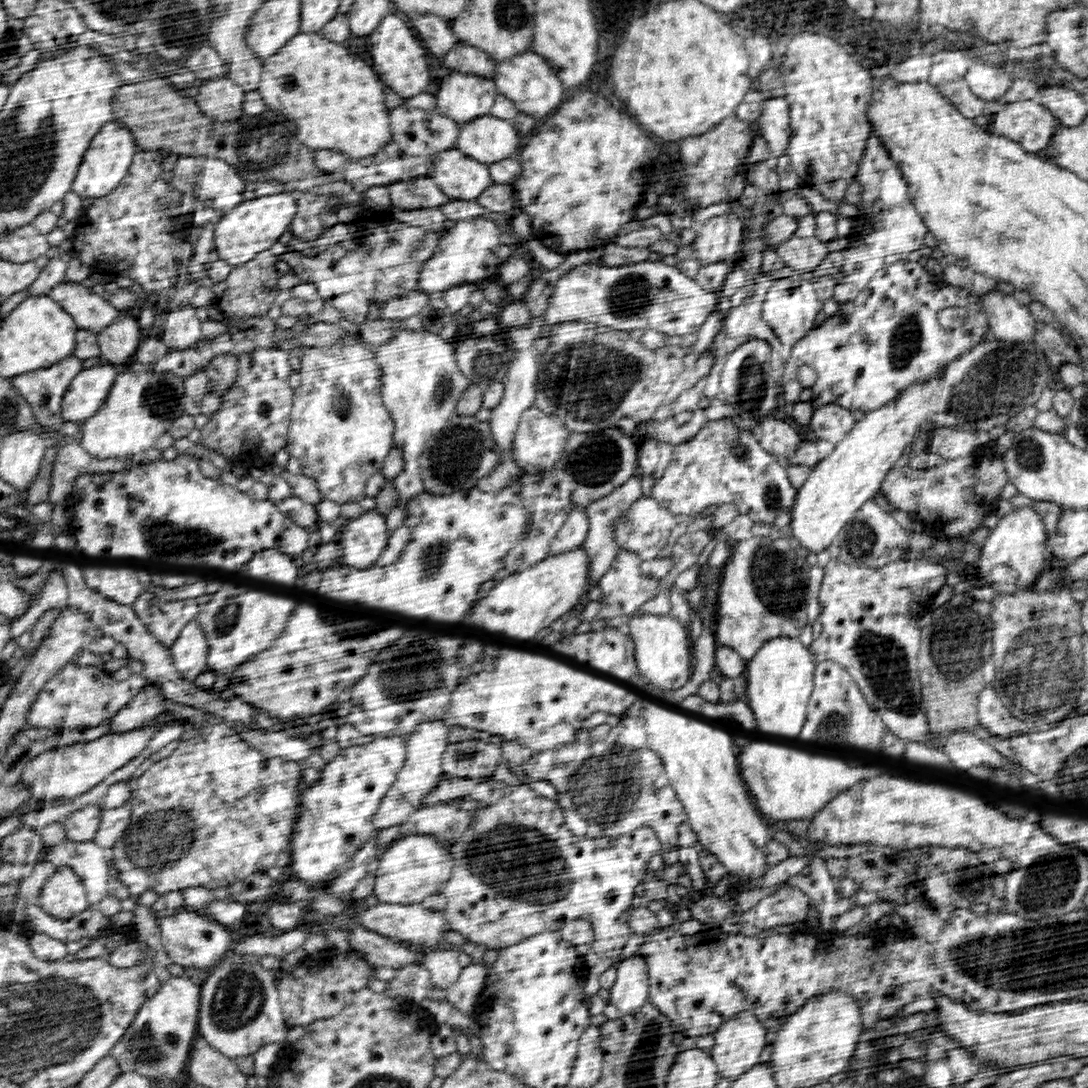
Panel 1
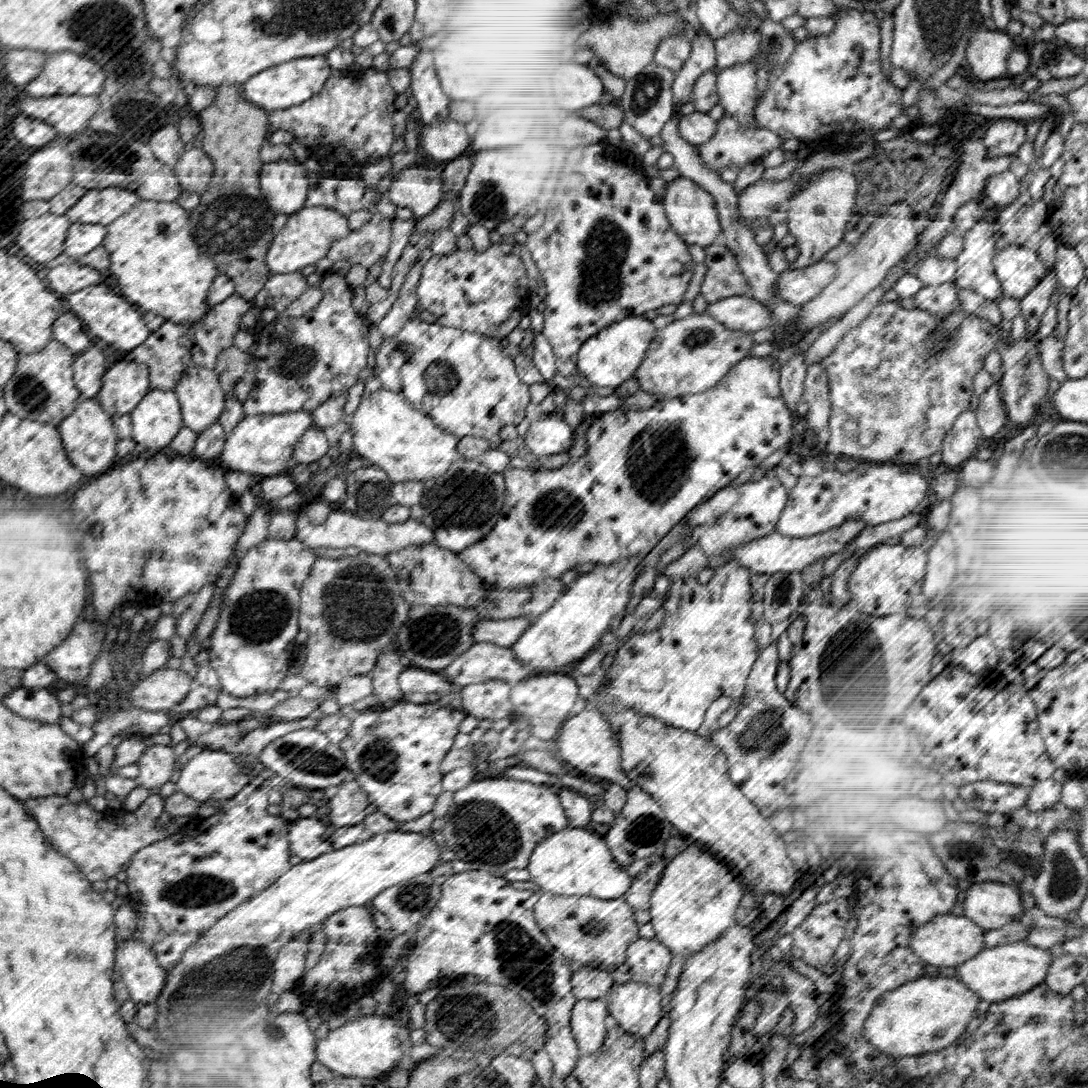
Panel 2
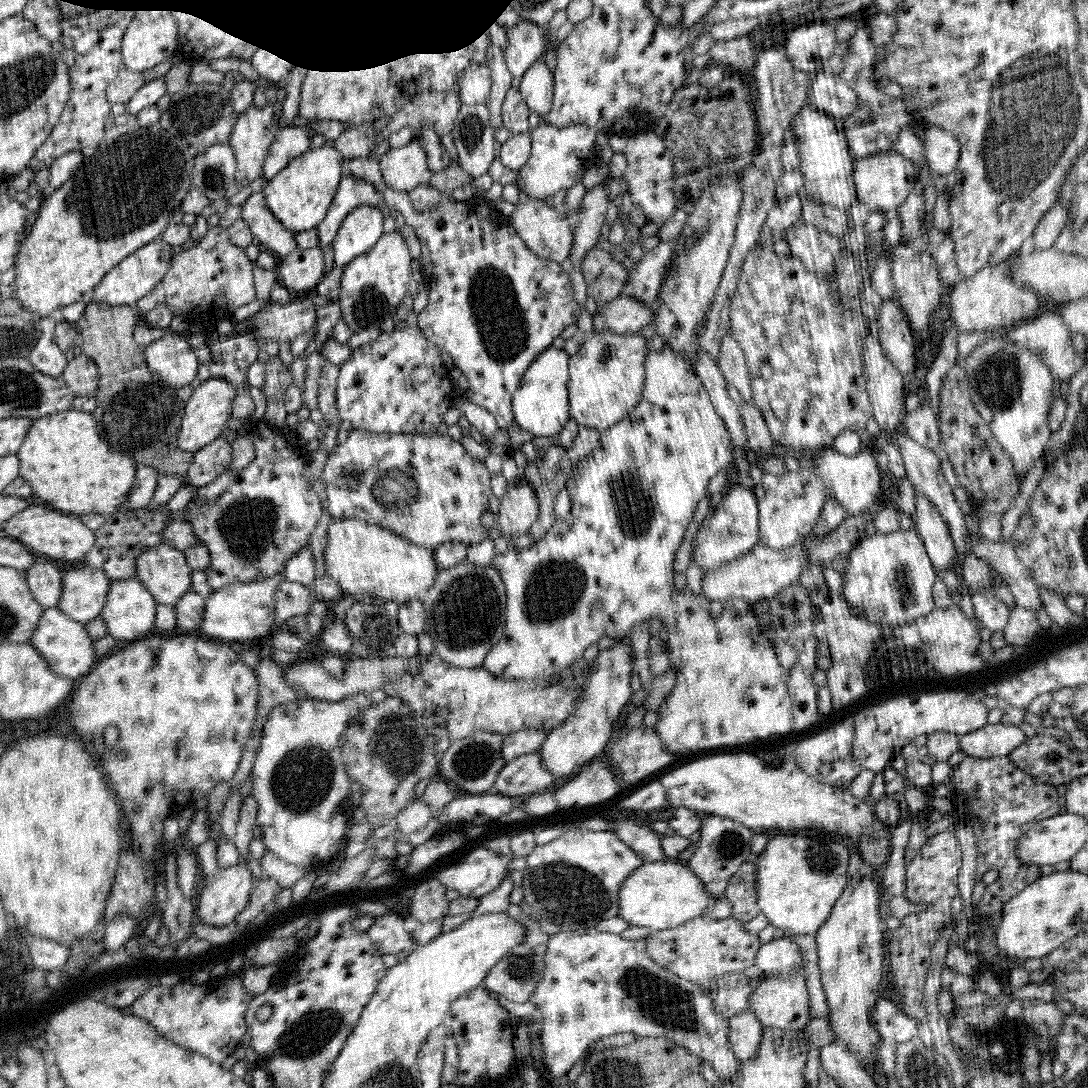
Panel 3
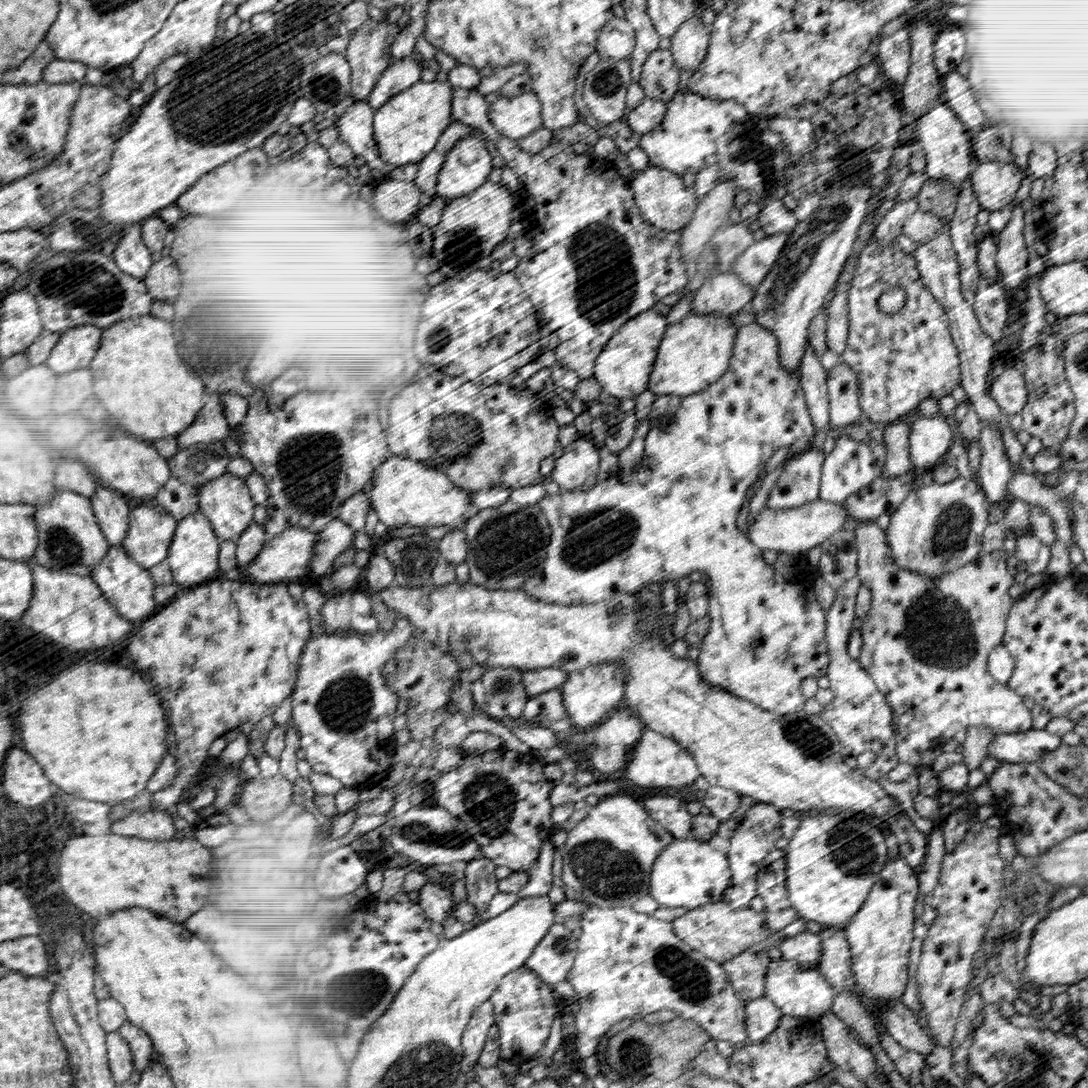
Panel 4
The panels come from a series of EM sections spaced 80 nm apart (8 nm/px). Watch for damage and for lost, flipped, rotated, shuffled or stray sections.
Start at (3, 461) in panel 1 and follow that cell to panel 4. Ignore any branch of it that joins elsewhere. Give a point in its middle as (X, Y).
(516, 117)

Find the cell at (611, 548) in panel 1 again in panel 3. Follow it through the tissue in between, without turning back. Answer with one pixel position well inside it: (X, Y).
(525, 775)

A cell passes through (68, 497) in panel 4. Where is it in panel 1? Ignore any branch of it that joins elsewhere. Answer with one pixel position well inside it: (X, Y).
(500, 23)

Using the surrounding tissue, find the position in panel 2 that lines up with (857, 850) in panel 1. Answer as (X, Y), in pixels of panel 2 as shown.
(745, 995)

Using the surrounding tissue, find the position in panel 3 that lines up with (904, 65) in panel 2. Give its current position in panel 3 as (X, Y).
(672, 13)

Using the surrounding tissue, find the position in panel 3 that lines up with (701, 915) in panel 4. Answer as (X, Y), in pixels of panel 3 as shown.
(668, 933)

